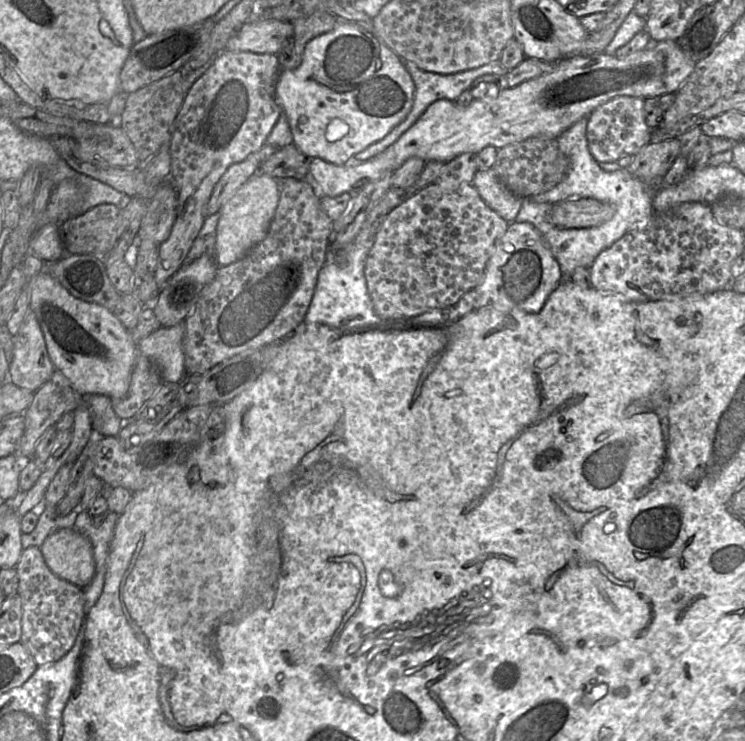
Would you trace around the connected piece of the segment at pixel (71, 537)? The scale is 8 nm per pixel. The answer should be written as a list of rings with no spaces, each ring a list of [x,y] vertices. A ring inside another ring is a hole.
[[[73,528],[50,534],[40,546],[49,569],[59,578],[86,588],[96,573],[90,539]]]

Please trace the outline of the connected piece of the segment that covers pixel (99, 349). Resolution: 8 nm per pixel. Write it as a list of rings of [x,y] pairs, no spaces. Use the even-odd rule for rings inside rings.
[[[45,270],[30,279],[29,288],[29,309],[40,325],[56,371],[61,372],[82,396],[103,394],[110,398],[124,397],[129,390],[138,353],[137,342],[130,330],[112,310],[74,297]]]

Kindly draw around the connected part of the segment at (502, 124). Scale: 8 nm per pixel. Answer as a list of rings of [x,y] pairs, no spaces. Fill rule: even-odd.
[[[674,40],[660,41],[652,48],[645,48],[625,58],[618,58],[604,52],[591,56],[564,58],[556,63],[551,72],[527,80],[512,88],[502,88],[495,97],[473,99],[467,106],[459,106],[446,99],[434,101],[396,142],[383,152],[360,164],[335,165],[320,158],[310,158],[309,172],[305,180],[312,184],[316,195],[320,198],[337,197],[343,193],[353,195],[387,173],[393,173],[411,157],[420,157],[425,162],[446,163],[463,153],[477,154],[486,146],[500,149],[511,143],[533,137],[558,138],[575,122],[584,116],[589,116],[597,107],[615,97],[632,96],[645,99],[676,93],[694,68],[695,62],[683,53]]]

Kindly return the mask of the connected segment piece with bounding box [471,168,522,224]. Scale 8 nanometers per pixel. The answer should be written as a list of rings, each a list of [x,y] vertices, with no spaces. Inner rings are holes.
[[[492,168],[476,171],[471,184],[488,207],[509,224],[515,222],[522,198],[508,189]]]

